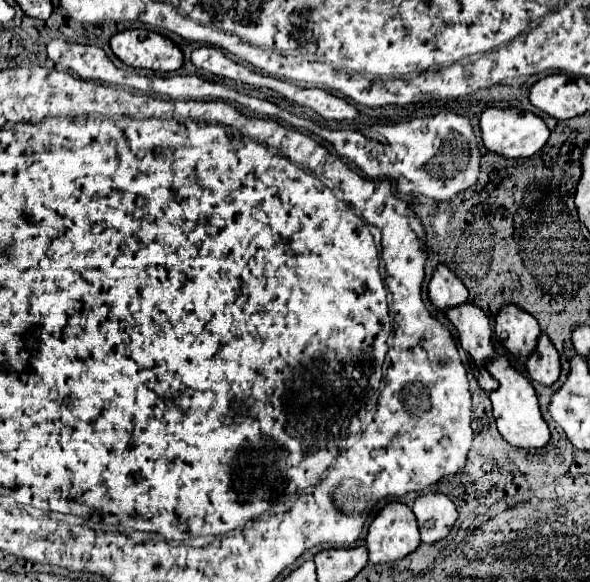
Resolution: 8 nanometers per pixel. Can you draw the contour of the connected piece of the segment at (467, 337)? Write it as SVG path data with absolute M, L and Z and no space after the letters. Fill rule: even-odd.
M471 303L445 309L445 315L457 327L459 343L471 355L471 359L475 363L473 373L475 373L475 379L479 381L479 385L485 391L497 389L497 381L485 369L485 361L491 359L495 353L493 343L491 343L493 329L491 329L489 317L477 305L471 305Z

